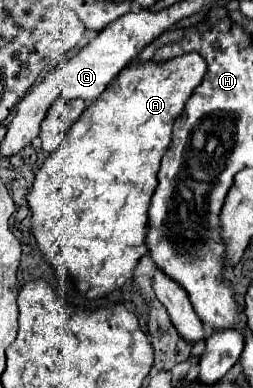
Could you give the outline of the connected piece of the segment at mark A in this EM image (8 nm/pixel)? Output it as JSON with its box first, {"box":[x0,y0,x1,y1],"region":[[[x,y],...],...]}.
{"box":[27,53,207,299],"region":[[[197,53],[179,55],[179,57],[175,57],[171,61],[165,61],[165,63],[159,63],[159,65],[153,63],[153,61],[147,61],[147,63],[141,63],[141,65],[139,63],[129,65],[127,69],[121,71],[119,79],[113,81],[107,87],[107,91],[93,105],[89,105],[85,109],[83,117],[79,117],[79,121],[75,121],[75,125],[69,129],[69,141],[67,141],[67,145],[63,145],[55,153],[47,155],[47,159],[43,161],[43,167],[35,173],[35,183],[33,183],[31,191],[27,193],[27,205],[29,205],[29,211],[31,211],[31,231],[33,231],[33,237],[37,241],[37,249],[43,255],[45,263],[53,267],[55,280],[59,286],[72,282],[75,285],[75,289],[79,291],[79,295],[83,295],[87,299],[97,299],[97,297],[103,297],[103,295],[109,295],[109,293],[117,291],[127,279],[133,277],[139,259],[143,255],[147,255],[147,243],[145,243],[147,223],[149,223],[147,209],[149,209],[151,197],[153,197],[153,191],[157,187],[157,171],[159,171],[161,157],[167,151],[167,145],[171,143],[171,129],[173,129],[175,119],[179,117],[179,113],[185,107],[187,95],[191,95],[193,89],[199,85],[199,81],[205,75],[205,69],[207,69],[207,63]]]}

